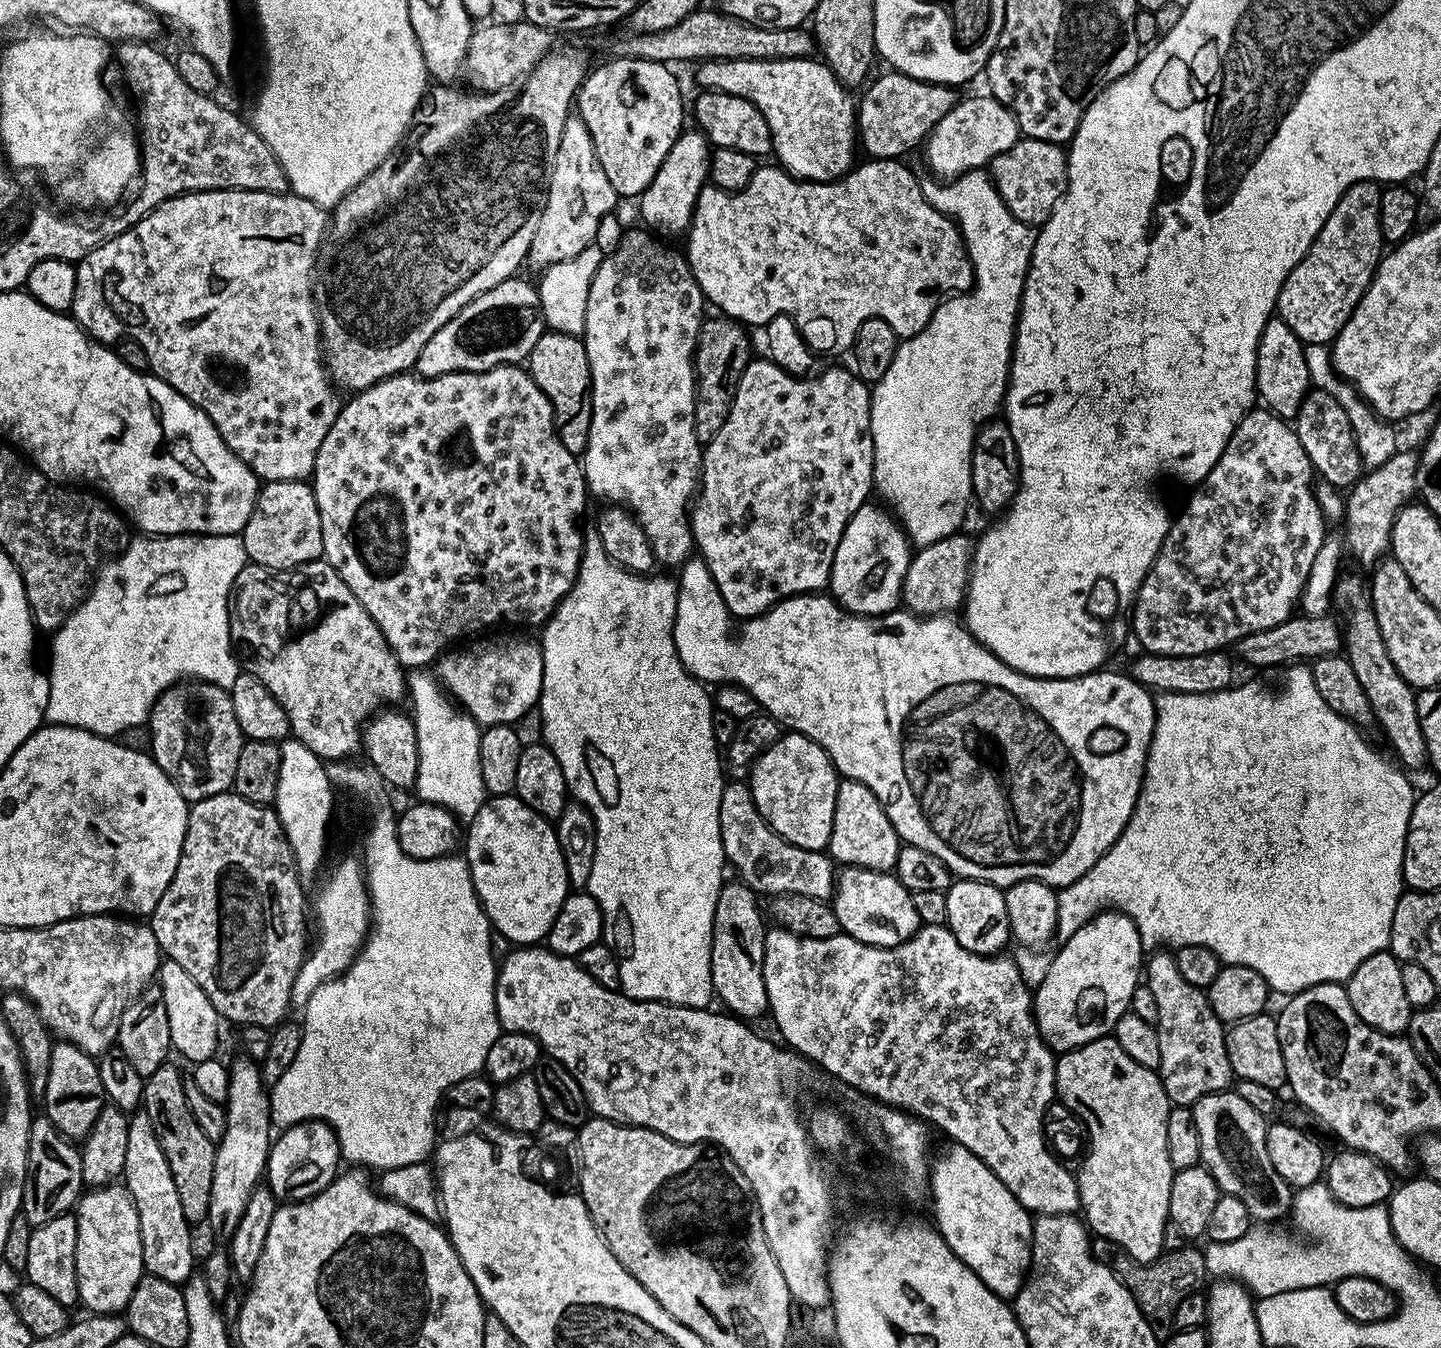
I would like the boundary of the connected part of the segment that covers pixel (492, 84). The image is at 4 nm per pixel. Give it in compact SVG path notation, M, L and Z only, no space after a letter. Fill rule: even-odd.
M522 19L509 24L484 22L473 27L468 53L464 59L463 75L477 92L497 92L520 83L553 51L553 33L542 26L534 26ZM492 23L492 24L488 24ZM481 27L481 28L480 28Z

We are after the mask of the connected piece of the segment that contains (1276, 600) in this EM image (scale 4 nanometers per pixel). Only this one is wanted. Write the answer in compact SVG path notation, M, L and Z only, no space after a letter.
M1263 406L1253 407L1245 411L1242 422L1236 424L1234 431L1228 433L1228 441L1222 449L1218 462L1212 464L1206 478L1191 489L1192 497L1184 504L1180 517L1173 519L1168 525L1168 533L1156 555L1156 561L1150 566L1146 578L1136 591L1136 599L1130 609L1130 628L1136 632L1136 640L1144 652L1154 654L1206 654L1218 652L1235 645L1237 640L1246 638L1246 634L1258 634L1291 620L1300 603L1300 595L1306 586L1306 578L1310 578L1310 566L1314 566L1314 558L1318 550L1322 550L1322 542L1326 538L1326 521L1324 512L1316 501L1314 487L1314 469L1307 457L1295 427L1285 417L1269 412Z

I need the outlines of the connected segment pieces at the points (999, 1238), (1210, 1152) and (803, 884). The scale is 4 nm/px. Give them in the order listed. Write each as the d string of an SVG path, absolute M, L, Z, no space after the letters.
M955 1142L945 1143L945 1148L940 1153L935 1153L930 1164L930 1200L932 1196L932 1212L936 1215L934 1219L935 1227L940 1233L940 1237L954 1250L954 1254L978 1278L982 1278L984 1285L991 1292L999 1296L1001 1300L1011 1301L1020 1292L1020 1287L1024 1285L1024 1277L1027 1276L1029 1268L1032 1266L1032 1222L1033 1213L1010 1194L1007 1186L1000 1181L998 1174L986 1166L966 1146Z
M1234 1090L1215 1092L1191 1105L1194 1122L1198 1126L1198 1138L1202 1138L1203 1167L1216 1180L1221 1193L1226 1196L1237 1196L1246 1202L1253 1221L1272 1222L1289 1215L1292 1207L1293 1189L1274 1170L1270 1154L1266 1150L1268 1124L1265 1117L1258 1114Z
M725 783L718 822L722 826L725 861L731 867L732 864L736 867L736 872L740 875L737 877L753 892L769 892L769 897L772 898L806 894L819 900L828 900L835 893L838 872L832 857L824 852L802 850L782 839L762 818L752 800L752 789L747 783Z

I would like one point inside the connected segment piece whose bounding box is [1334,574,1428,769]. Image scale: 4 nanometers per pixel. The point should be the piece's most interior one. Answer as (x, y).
(1393, 701)

